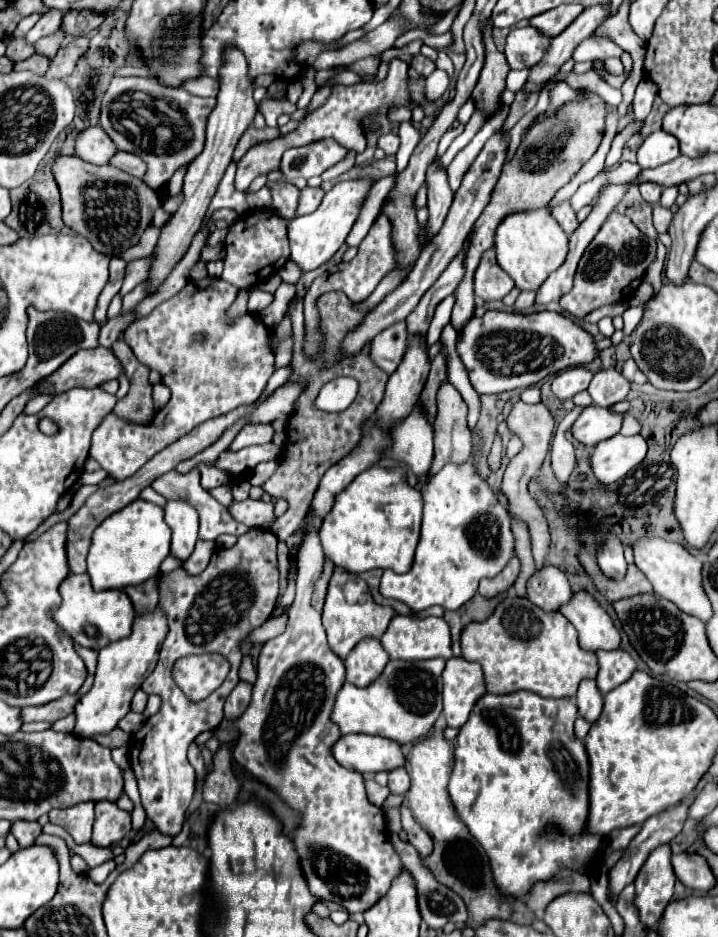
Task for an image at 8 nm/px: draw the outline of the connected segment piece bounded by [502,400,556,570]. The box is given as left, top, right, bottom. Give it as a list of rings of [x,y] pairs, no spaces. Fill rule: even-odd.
[[[522,400],[518,404],[514,404],[510,416],[508,416],[508,426],[510,430],[524,442],[524,448],[518,456],[514,456],[506,468],[506,474],[504,474],[504,482],[502,482],[502,492],[508,500],[508,510],[510,514],[524,522],[528,526],[528,532],[530,532],[530,544],[532,544],[532,556],[534,556],[534,562],[536,562],[536,570],[544,568],[546,566],[546,556],[548,556],[548,548],[550,548],[550,530],[548,530],[548,522],[540,510],[540,506],[536,504],[536,500],[528,494],[528,482],[530,478],[540,470],[544,458],[546,458],[546,452],[548,452],[548,446],[550,446],[550,440],[552,440],[552,432],[554,432],[554,418],[548,410],[548,406],[544,404],[524,404]]]

